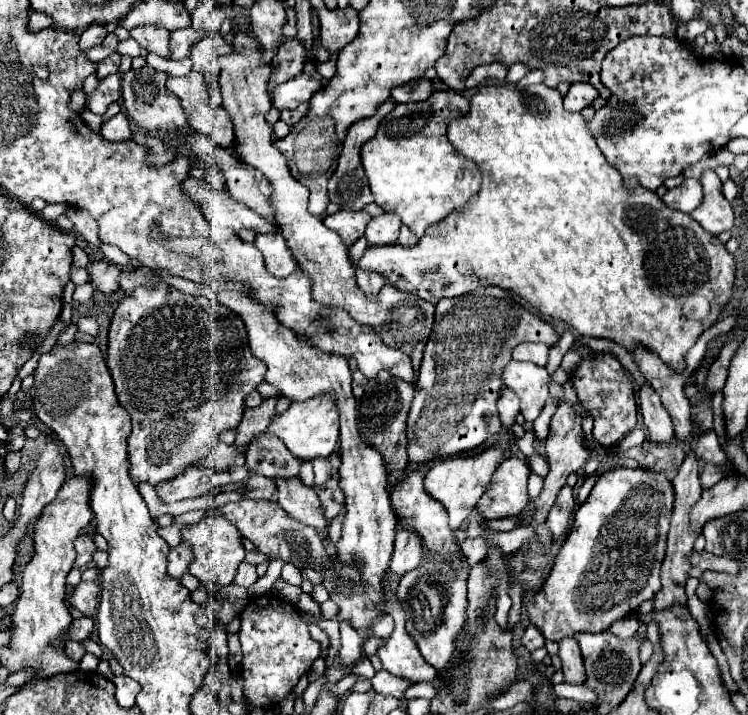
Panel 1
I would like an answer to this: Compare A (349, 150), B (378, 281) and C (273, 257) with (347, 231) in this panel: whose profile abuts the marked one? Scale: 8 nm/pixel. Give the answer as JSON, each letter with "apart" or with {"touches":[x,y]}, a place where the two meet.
{"A":{"touches":[351,210]},"B":"apart","C":"apart"}

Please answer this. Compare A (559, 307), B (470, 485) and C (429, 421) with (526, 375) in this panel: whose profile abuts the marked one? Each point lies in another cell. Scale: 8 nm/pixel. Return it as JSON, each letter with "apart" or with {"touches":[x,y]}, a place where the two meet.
{"A":"apart","B":"apart","C":{"touches":[502,373]}}

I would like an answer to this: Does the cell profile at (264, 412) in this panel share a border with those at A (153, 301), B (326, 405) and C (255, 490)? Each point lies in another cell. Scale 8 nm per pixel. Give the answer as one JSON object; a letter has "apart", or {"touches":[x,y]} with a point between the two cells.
{"A":{"touches":[241,418]},"B":{"touches":[268,422]},"C":"apart"}

